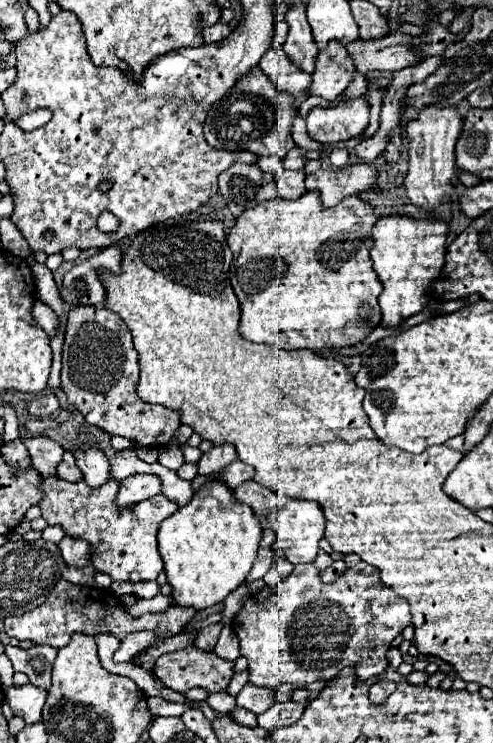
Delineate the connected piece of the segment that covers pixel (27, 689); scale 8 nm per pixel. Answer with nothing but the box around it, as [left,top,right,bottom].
[5,685,47,725]

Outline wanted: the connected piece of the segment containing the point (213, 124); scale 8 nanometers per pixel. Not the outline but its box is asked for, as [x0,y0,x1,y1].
[205,67,293,155]

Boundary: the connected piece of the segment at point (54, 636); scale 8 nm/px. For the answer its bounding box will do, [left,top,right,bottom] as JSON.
[5,579,195,649]

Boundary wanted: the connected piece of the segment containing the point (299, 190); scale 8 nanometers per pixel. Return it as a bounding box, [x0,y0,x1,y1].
[275,171,305,199]

